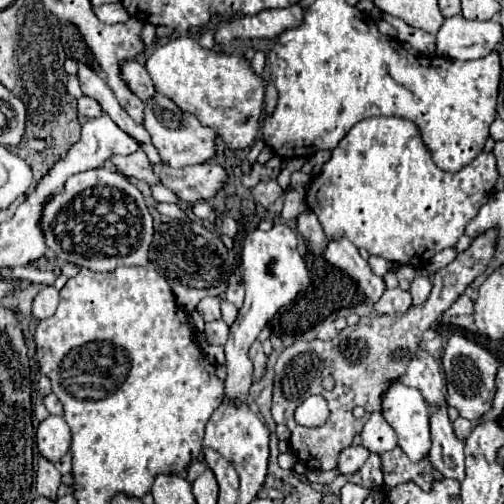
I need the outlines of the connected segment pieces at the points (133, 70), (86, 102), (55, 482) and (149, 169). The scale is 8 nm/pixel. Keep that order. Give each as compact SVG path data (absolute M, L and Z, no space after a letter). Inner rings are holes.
M127 61L121 67L121 77L127 81L129 89L143 101L151 99L155 95L155 87L151 83L151 77L147 75L147 71L143 69L143 65L139 61Z
M81 97L81 99L77 101L77 111L79 111L79 115L85 117L85 119L95 119L95 117L101 117L101 115L103 115L101 105L99 105L95 99L91 99L91 97Z
M39 459L39 469L37 469L37 493L55 501L57 499L57 489L61 485L61 473L55 469L55 465L47 459Z
M139 147L135 153L131 153L131 155L115 155L115 157L111 157L111 161L123 171L123 173L127 173L129 177L135 177L135 179L139 179L139 181L145 181L145 183L149 183L149 185L155 185L155 183L159 183L159 177L155 177L155 173L153 173L153 165L151 165L151 161L147 159L147 155L145 155L145 151Z

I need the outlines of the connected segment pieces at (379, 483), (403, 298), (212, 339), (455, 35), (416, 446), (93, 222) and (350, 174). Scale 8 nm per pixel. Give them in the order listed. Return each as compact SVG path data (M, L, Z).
M371 453L367 457L367 461L363 463L363 467L359 469L361 477L363 477L363 487L377 491L383 487L383 473L381 473L381 457L379 453Z
M387 289L383 297L373 305L377 313L403 313L411 307L411 295L403 289Z
M223 319L205 323L205 339L209 345L225 345L227 335L229 335L229 327L225 325Z
M461 15L445 19L437 33L437 55L451 59L481 59L503 41L503 27L497 21L469 21Z
M399 381L391 383L391 387L383 395L383 417L395 429L397 439L399 439L399 447L403 449L403 453L415 463L425 459L429 455L429 449L431 449L429 409L427 407L429 405L425 405L425 399L423 399L423 395L417 389L409 389L403 383L399 383Z
M107 161L99 169L89 169L67 179L65 193L55 195L43 209L43 233L47 247L67 263L91 271L113 271L121 265L149 263L153 217L141 191Z
M369 117L369 119L359 121L359 123L339 141L339 145L331 151L331 157L329 157L329 161L323 165L321 175L315 177L315 179L311 181L311 185L309 185L309 189L307 189L307 205L309 205L309 209L319 217L327 239L335 241L335 239L345 237L345 239L349 239L357 249L365 247L365 249L369 251L369 255L379 255L379 257L383 257L383 259L387 259L387 261L391 261L391 263L397 263L397 265L411 265L411 267L415 267L415 269L421 269L421 267L427 267L427 265L429 265L429 261L431 261L431 257L433 257L435 253L439 253L439 251L445 249L445 247L453 247L453 245L457 243L457 239L465 233L467 223L469 223L469 221L479 213L479 209L487 203L489 195L491 195L493 189L495 189L497 177L499 177L499 173L497 173L497 167L495 167L495 157L493 157L493 153L481 153L479 157L475 157L475 161L473 161L471 165L463 167L461 171L457 171L457 173L447 173L447 171L441 171L441 169L433 163L431 153L429 153L429 149L425 147L423 139L419 137L419 129L417 129L417 125L415 125L413 121L407 121L407 119L401 119L401 117Z

